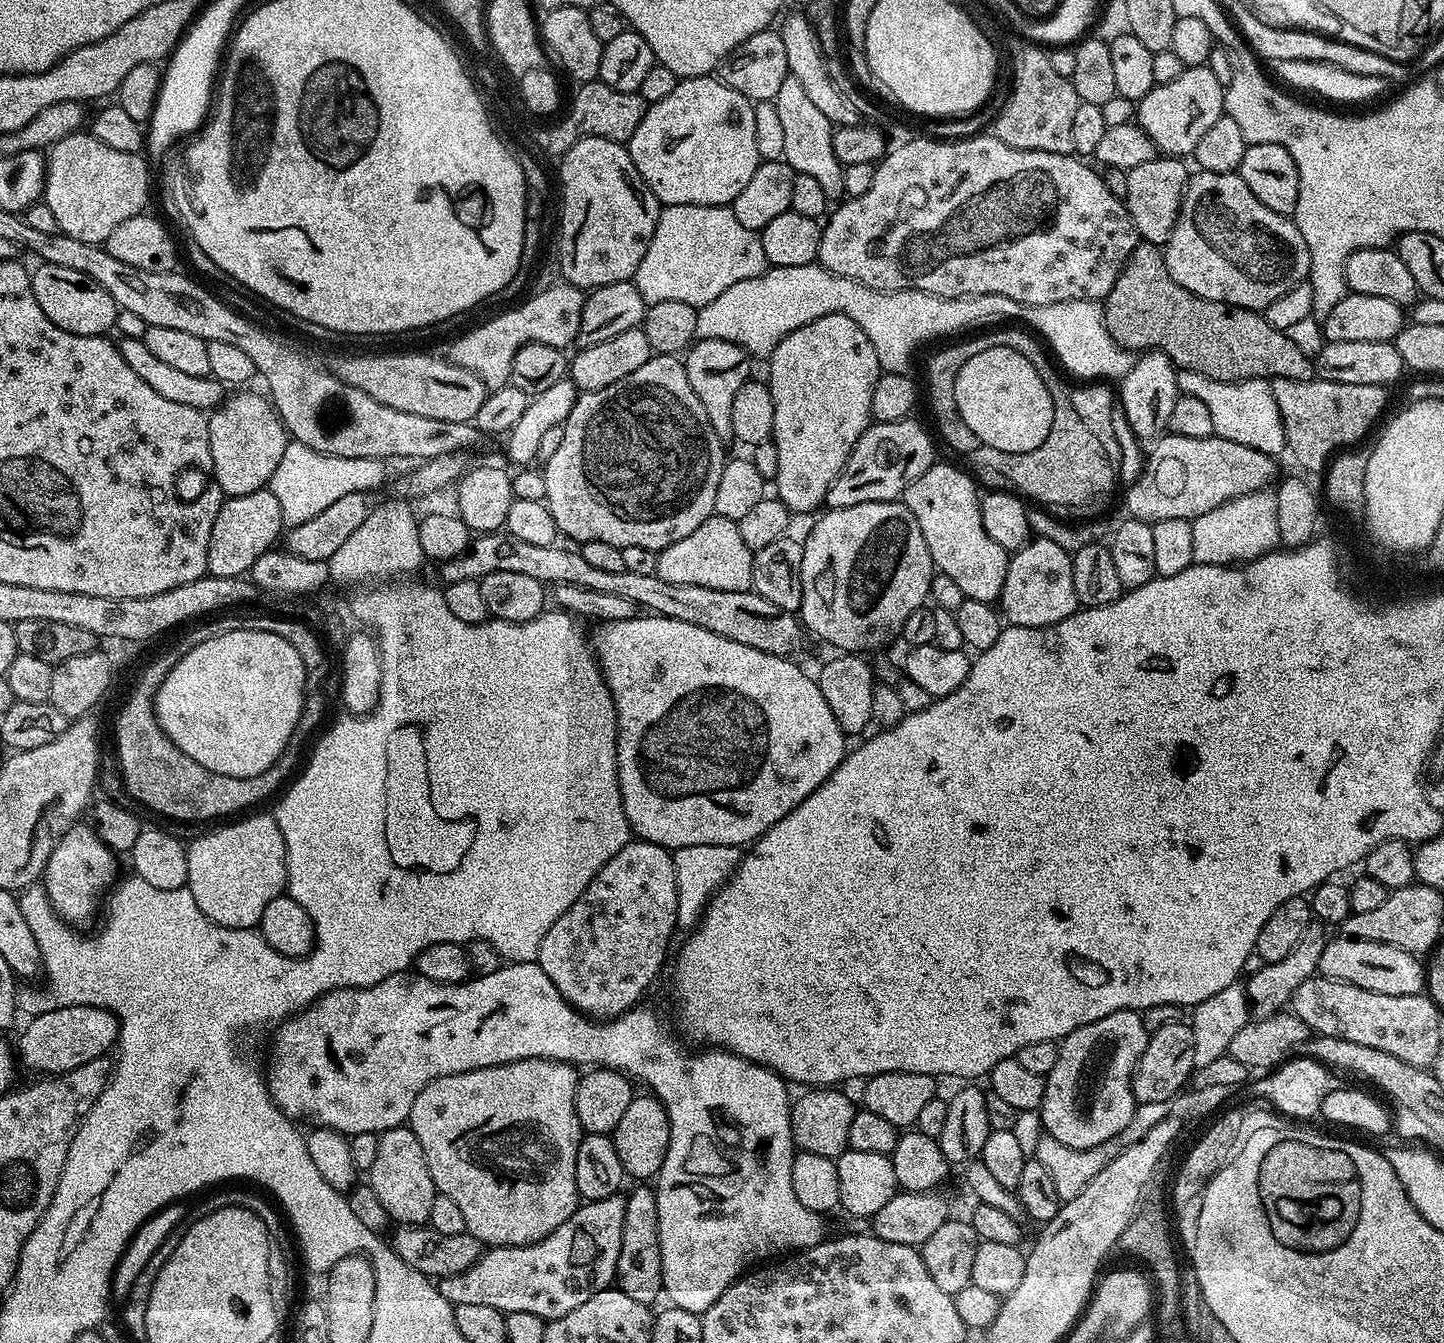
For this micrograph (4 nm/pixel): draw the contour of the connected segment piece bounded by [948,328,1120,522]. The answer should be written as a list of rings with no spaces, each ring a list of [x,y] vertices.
[[[1000,328],[997,332],[984,332],[981,336],[972,336],[961,343],[949,343],[952,360],[956,360],[956,364],[966,366],[966,362],[970,362],[974,354],[982,354],[982,350],[986,350],[989,346],[1021,349],[1024,356],[1032,356],[1030,366],[1036,364],[1034,370],[1038,370],[1042,382],[1046,382],[1046,390],[1050,390],[1050,398],[1056,407],[1056,421],[1050,426],[1050,434],[1046,434],[1046,442],[1042,442],[1042,446],[1029,452],[1007,452],[981,444],[978,450],[966,456],[966,462],[969,464],[967,467],[985,468],[986,471],[1001,476],[1006,483],[1013,484],[1008,486],[1015,489],[1021,497],[1029,501],[1032,499],[1036,503],[1033,505],[1069,522],[1087,522],[1104,514],[1112,495],[1115,494],[1116,488],[1118,489],[1118,479],[1112,475],[1114,472],[1112,466],[1114,462],[1120,462],[1114,460],[1120,458],[1120,451],[1118,446],[1114,446],[1114,442],[1104,442],[1106,436],[1092,438],[1092,433],[1086,433],[1084,424],[1080,423],[1078,414],[1073,412],[1068,398],[1066,385],[1069,381],[1065,377],[1060,377],[1061,369],[1054,363],[1045,345],[1031,331],[1023,331],[1019,332],[1016,328]]]

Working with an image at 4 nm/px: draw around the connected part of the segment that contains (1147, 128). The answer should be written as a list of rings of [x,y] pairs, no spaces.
[[[1207,66],[1185,68],[1182,74],[1178,74],[1178,78],[1174,78],[1174,82],[1156,85],[1150,90],[1150,94],[1146,94],[1146,98],[1138,101],[1135,123],[1140,125],[1152,145],[1163,155],[1177,158],[1191,157],[1198,146],[1198,138],[1202,138],[1202,134],[1206,134],[1206,130],[1210,130],[1210,126],[1214,126],[1214,122],[1218,122],[1218,118],[1225,115],[1224,89],[1225,85],[1220,84],[1218,78],[1214,78],[1214,74]]]

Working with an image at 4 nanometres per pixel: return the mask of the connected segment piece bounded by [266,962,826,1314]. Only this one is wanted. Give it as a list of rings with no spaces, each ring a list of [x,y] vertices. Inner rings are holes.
[[[508,962],[494,970],[492,974],[477,975],[475,978],[465,980],[463,984],[439,984],[430,982],[430,978],[421,976],[412,970],[399,972],[369,988],[335,988],[333,992],[326,993],[321,1000],[311,1004],[309,1008],[303,1008],[301,1012],[296,1013],[295,1016],[289,1016],[283,1024],[279,1025],[275,1029],[276,1037],[272,1040],[272,1061],[269,1062],[268,1068],[266,1064],[268,1093],[272,1095],[273,1102],[293,1122],[305,1120],[312,1128],[329,1128],[331,1132],[338,1132],[345,1138],[351,1138],[358,1134],[370,1134],[371,1132],[381,1134],[392,1128],[407,1125],[410,1106],[414,1106],[414,1098],[418,1098],[418,1094],[422,1094],[422,1090],[438,1078],[499,1064],[509,1064],[515,1060],[538,1058],[539,1060],[560,1060],[563,1064],[573,1066],[588,1064],[584,1066],[611,1068],[613,1072],[631,1078],[637,1085],[645,1084],[648,1087],[645,1089],[650,1090],[651,1095],[664,1105],[671,1128],[670,1146],[666,1150],[664,1164],[654,1177],[654,1191],[658,1202],[658,1242],[662,1254],[662,1278],[664,1279],[663,1295],[672,1299],[669,1301],[673,1308],[703,1314],[706,1310],[710,1310],[710,1306],[714,1306],[714,1302],[718,1302],[718,1298],[722,1298],[722,1294],[734,1281],[740,1279],[753,1266],[769,1258],[779,1257],[781,1254],[795,1254],[803,1252],[806,1248],[813,1248],[816,1244],[825,1243],[825,1217],[819,1212],[806,1210],[806,1206],[802,1206],[802,1202],[798,1202],[794,1194],[794,1182],[790,1175],[794,1155],[792,1127],[790,1126],[792,1100],[790,1095],[788,1096],[789,1085],[784,1077],[766,1066],[750,1062],[727,1050],[700,1050],[704,1052],[692,1053],[686,1045],[680,1044],[679,1038],[662,1021],[656,1020],[654,1009],[643,1008],[632,1008],[629,1012],[616,1017],[615,1020],[603,1022],[593,1020],[585,1016],[583,1012],[570,1007],[566,998],[558,994],[554,982],[546,978],[546,974],[536,962]]]

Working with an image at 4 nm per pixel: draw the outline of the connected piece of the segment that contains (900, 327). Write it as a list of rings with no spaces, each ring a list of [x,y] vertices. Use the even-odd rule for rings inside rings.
[[[818,262],[781,268],[768,266],[758,278],[746,278],[746,282],[730,286],[714,302],[699,309],[696,334],[700,340],[725,340],[742,346],[749,357],[767,358],[786,334],[818,318],[826,318],[826,314],[846,314],[846,318],[858,322],[866,338],[870,338],[870,346],[874,346],[884,372],[907,373],[908,359],[919,344],[935,336],[948,336],[991,316],[1017,316],[1025,320],[1029,324],[1025,325],[1039,333],[1051,355],[1065,369],[1084,376],[1076,378],[1122,378],[1134,363],[1133,353],[1119,348],[1114,338],[1110,338],[1104,325],[1104,309],[1095,300],[1071,300],[1035,308],[1001,296],[961,296],[958,300],[948,300],[929,292],[879,292],[862,282],[834,274]]]

